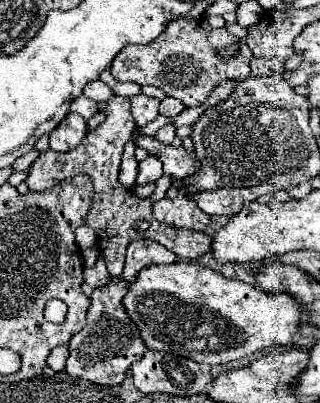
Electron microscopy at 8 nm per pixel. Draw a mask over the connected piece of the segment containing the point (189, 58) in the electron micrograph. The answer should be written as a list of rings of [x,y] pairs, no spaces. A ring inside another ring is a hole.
[[[205,17],[199,19],[177,19],[165,27],[165,33],[149,45],[129,45],[113,59],[111,75],[117,81],[131,81],[137,85],[153,85],[165,91],[165,95],[175,97],[185,107],[199,107],[207,101],[213,89],[225,79],[243,81],[249,77],[249,61],[253,59],[251,49],[243,43],[239,53],[231,59],[219,55],[221,49],[237,43],[237,37],[229,35],[225,29],[213,29]]]

